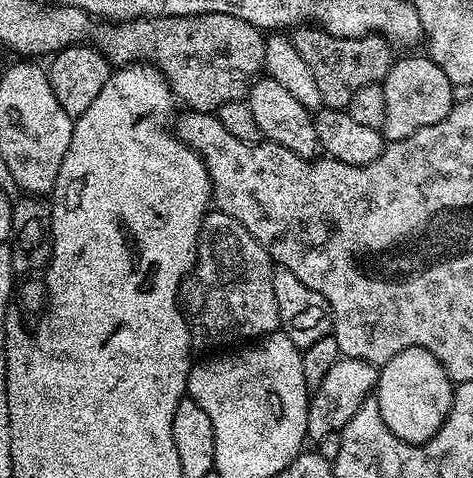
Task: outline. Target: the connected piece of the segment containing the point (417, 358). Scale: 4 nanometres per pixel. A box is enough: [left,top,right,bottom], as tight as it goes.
[375,348,454,444]

